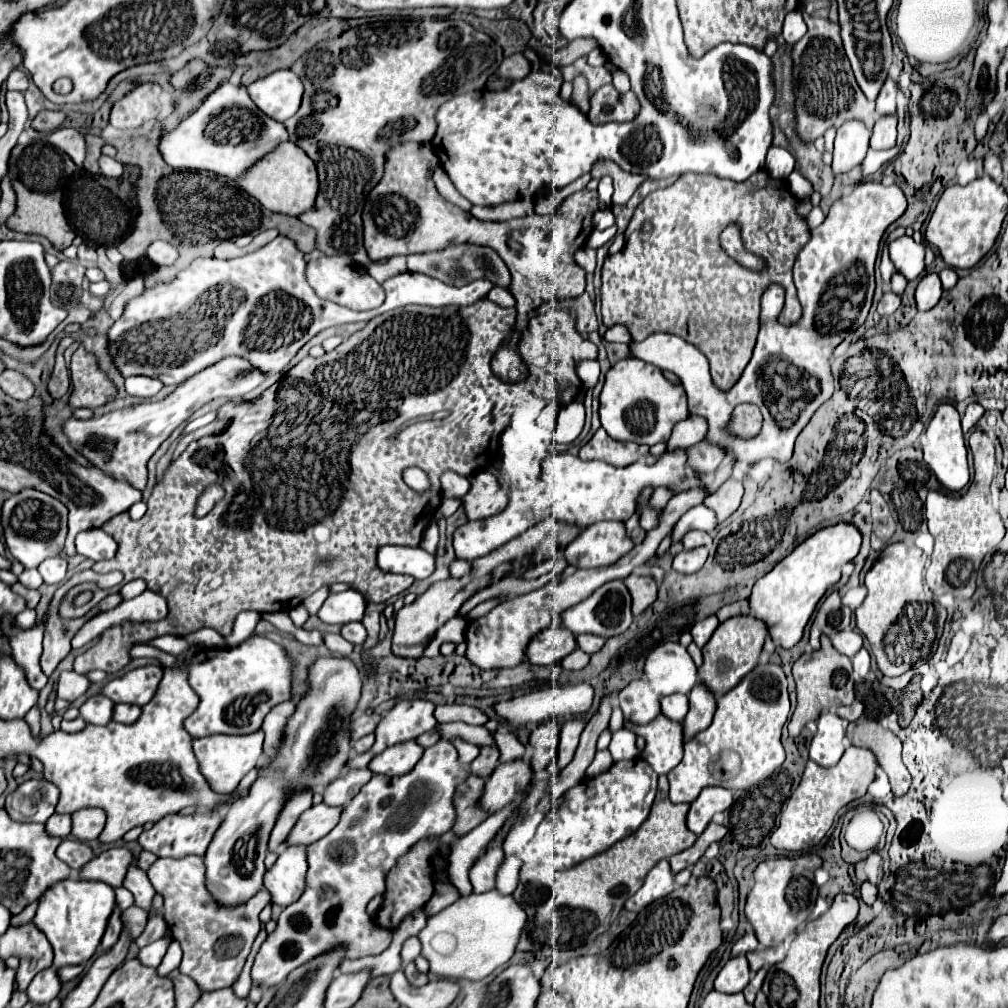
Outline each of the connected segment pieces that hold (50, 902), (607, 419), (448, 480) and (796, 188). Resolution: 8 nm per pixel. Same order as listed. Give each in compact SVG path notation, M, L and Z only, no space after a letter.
M65 879L53 887L49 887L39 897L39 907L33 917L33 923L45 937L49 939L53 947L53 967L65 967L65 965L81 965L91 959L95 953L109 915L115 907L115 891L101 883L101 881L79 881L79 879Z
M635 357L617 361L605 373L605 385L601 391L601 425L617 441L633 443L665 443L671 437L675 423L689 417L687 395L681 385L673 385L659 367Z
M445 471L441 475L441 491L444 497L462 498L470 489L467 477L455 475L451 471Z
M796 169L787 177L787 185L789 185L791 193L793 193L797 199L811 197L811 193L813 193L811 181L805 179L805 177Z

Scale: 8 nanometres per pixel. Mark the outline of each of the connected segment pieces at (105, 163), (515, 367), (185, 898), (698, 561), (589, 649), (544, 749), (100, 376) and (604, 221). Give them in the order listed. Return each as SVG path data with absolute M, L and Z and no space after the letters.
M107 155L99 157L99 169L101 169L101 175L105 175L105 177L121 177L121 173L123 173L123 165Z
M505 345L505 349L501 347L497 351L497 355L493 357L493 371L499 379L503 381L519 381L527 375L527 367L525 363L521 361L519 353L513 351L515 345Z
M203 857L181 859L157 859L147 871L155 891L165 901L165 919L171 925L173 937L183 949L183 961L179 971L191 977L201 991L215 991L231 987L245 965L251 945L261 929L259 913L269 905L269 893L261 889L245 905L221 907L213 901L205 887L205 863Z
M695 547L691 551L681 551L673 559L673 569L679 573L695 573L703 567L707 559L707 547Z
M577 635L577 649L585 651L585 653L597 653L603 647L605 639L597 637L597 635Z
M549 721L549 725L539 725L533 729L529 743L533 745L533 755L529 757L533 771L547 769L551 759L557 757L557 745L559 745L559 733L561 725L557 721Z
M79 347L73 353L71 371L73 371L73 393L69 395L69 405L73 409L77 407L93 409L113 399L115 395L113 383L107 379L105 373L99 371L99 367L95 365L95 357L85 353L83 347Z
M609 209L595 211L595 215L593 215L593 227L595 227L595 229L607 229L607 227L611 227L613 223L615 223L615 217L613 217L613 213L611 213Z

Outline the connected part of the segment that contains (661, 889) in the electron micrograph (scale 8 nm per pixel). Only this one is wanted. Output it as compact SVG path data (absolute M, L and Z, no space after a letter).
M661 859L647 873L641 889L631 899L627 899L625 909L629 909L629 911L641 911L645 905L649 905L651 901L655 901L659 897L669 895L671 891L673 891L673 873L671 873L669 861L667 859Z

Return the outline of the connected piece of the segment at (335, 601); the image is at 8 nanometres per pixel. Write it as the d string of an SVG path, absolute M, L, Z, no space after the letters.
M349 589L343 593L333 593L325 599L323 607L319 609L319 619L325 623L349 623L361 621L365 611L365 599L361 593Z

